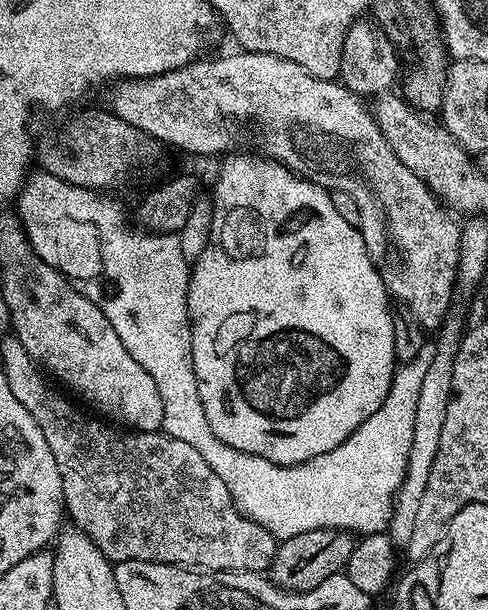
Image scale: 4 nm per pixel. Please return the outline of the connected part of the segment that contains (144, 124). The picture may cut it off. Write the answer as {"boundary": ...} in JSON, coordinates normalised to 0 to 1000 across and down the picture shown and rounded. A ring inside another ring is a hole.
{"boundary":[[[488,82],[486,90],[461,90],[455,97],[418,97],[406,95],[402,100],[387,103],[381,110],[367,110],[357,116],[344,116],[332,123],[299,123],[293,130],[250,130],[230,138],[232,151],[223,156],[221,180],[240,189],[252,198],[260,198],[264,205],[305,220],[318,228],[332,228],[348,243],[365,241],[371,248],[389,248],[395,254],[445,254],[459,256],[463,251],[484,249],[488,244],[502,244],[508,234],[518,234],[527,228],[527,234],[537,249],[549,259],[564,262],[568,267],[580,267],[592,279],[602,280],[607,287],[615,287],[621,293],[633,293],[654,305],[680,310],[682,313],[703,313],[717,320],[727,330],[727,343],[736,343],[736,362],[730,370],[736,374],[744,395],[752,402],[752,415],[760,421],[760,428],[768,434],[768,441],[777,448],[777,454],[785,461],[789,475],[797,479],[807,492],[814,490],[822,497],[830,497],[830,503],[840,518],[850,525],[852,534],[863,539],[902,538],[910,530],[914,516],[922,515],[928,497],[928,469],[939,469],[936,436],[941,434],[941,402],[945,400],[945,374],[939,361],[928,361],[930,354],[908,338],[902,326],[879,311],[877,303],[859,290],[850,290],[850,284],[842,284],[842,277],[834,277],[834,270],[826,270],[826,264],[818,264],[818,257],[801,244],[801,238],[793,238],[793,231],[785,225],[785,218],[773,210],[773,202],[764,197],[758,177],[748,175],[738,161],[713,149],[707,138],[680,130],[656,130],[637,120],[629,120],[613,107],[605,107],[605,100],[588,100],[580,93],[564,93],[547,87],[531,87],[529,84],[496,84]]]}

